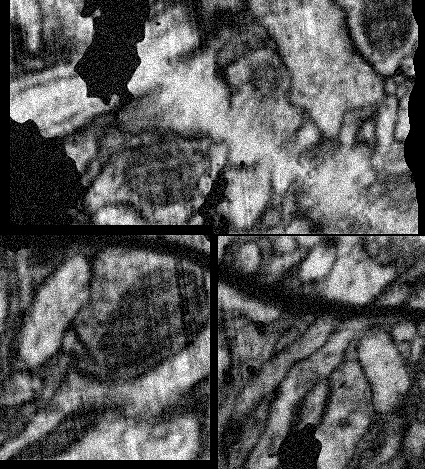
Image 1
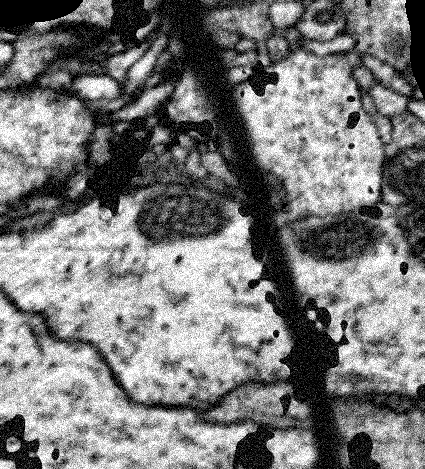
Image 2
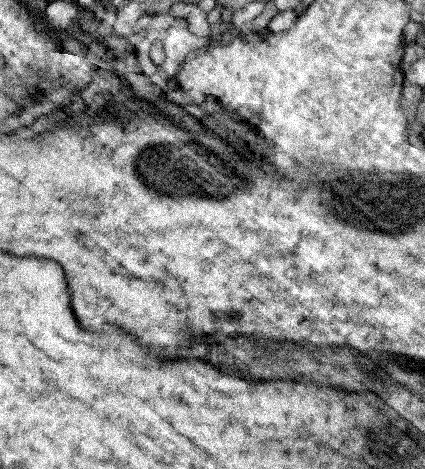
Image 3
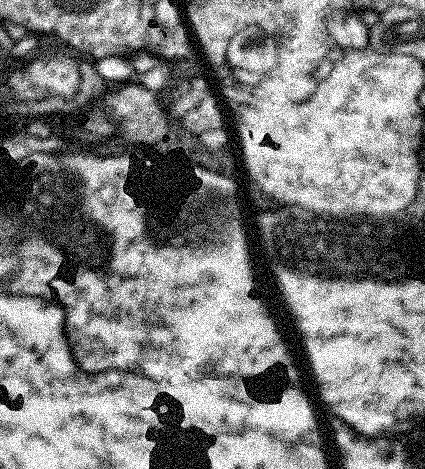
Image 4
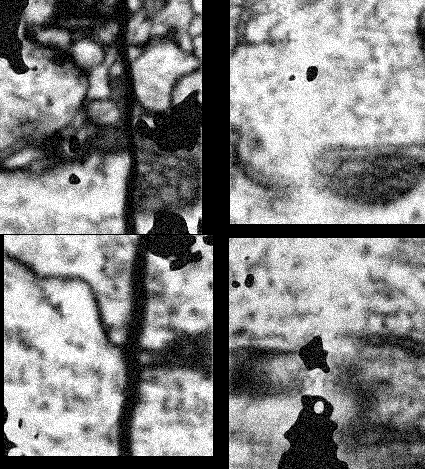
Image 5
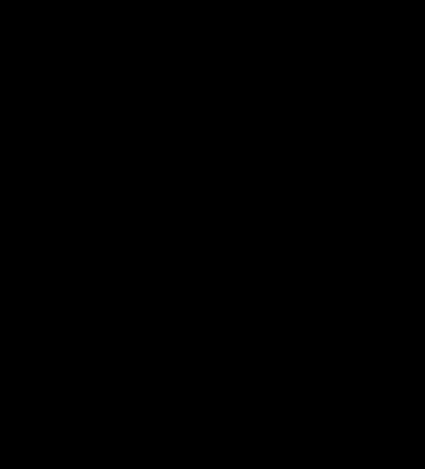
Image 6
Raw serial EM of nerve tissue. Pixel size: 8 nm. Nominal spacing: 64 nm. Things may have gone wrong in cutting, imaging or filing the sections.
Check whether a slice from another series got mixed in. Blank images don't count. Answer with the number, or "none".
1

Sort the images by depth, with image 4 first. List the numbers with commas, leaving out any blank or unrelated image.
4, 3, 5, 2

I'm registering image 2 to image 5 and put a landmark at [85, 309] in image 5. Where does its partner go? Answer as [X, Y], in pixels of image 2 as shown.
[93, 366]

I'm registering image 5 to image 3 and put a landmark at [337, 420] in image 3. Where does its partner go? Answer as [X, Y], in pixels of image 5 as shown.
[343, 410]

